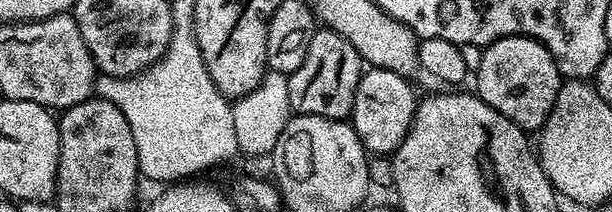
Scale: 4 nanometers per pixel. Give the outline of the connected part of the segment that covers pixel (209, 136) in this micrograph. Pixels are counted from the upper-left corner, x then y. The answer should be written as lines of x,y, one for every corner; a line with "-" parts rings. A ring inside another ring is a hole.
170,45
160,62
128,79
129,94
113,95
112,78
102,77
95,86
100,97
111,99
127,116
131,136
135,136
138,171
153,182
165,182
161,184
192,179
200,170
209,170
238,153
230,99
215,88
199,48
177,45

